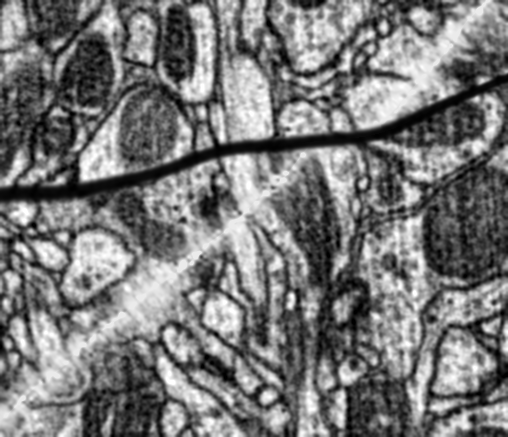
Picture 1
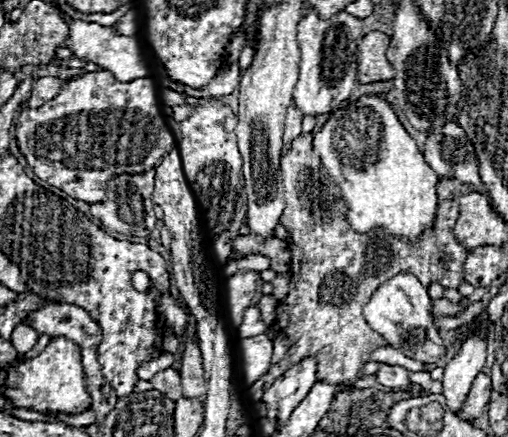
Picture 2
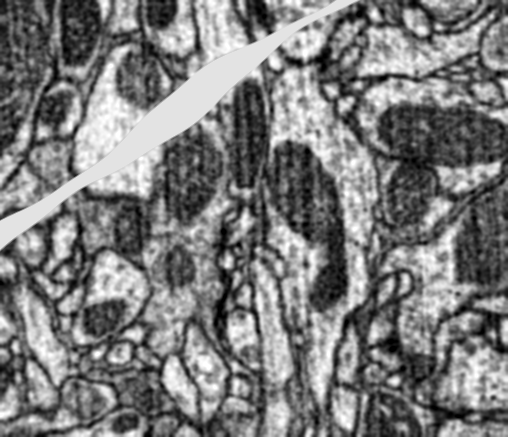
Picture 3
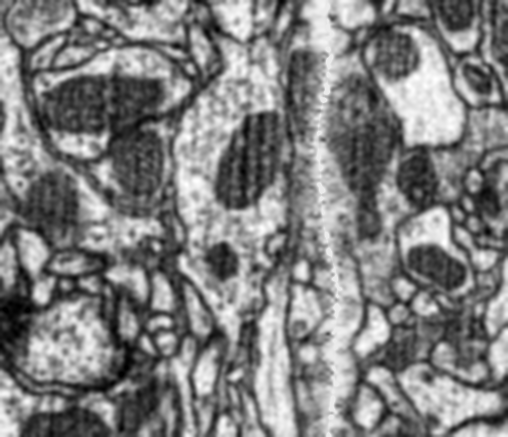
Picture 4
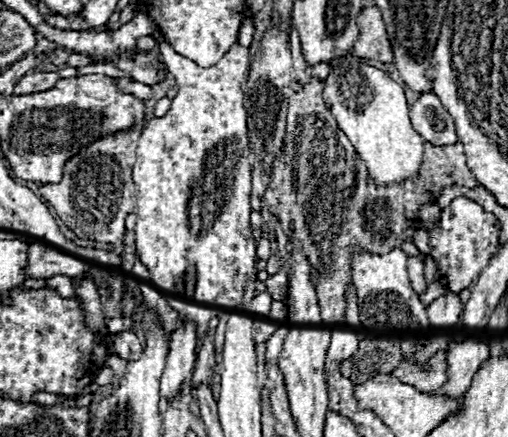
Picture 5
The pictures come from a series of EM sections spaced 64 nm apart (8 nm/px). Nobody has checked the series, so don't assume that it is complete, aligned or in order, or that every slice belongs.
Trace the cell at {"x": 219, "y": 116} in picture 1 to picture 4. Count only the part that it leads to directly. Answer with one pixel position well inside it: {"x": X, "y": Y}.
{"x": 340, "y": 40}

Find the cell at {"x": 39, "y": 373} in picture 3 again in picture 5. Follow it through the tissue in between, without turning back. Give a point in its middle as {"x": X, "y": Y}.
{"x": 464, "y": 360}

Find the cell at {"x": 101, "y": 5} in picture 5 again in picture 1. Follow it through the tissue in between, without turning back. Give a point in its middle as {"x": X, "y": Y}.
{"x": 423, "y": 21}

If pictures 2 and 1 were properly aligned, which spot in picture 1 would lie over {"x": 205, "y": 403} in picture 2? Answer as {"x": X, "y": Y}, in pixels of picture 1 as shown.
{"x": 318, "y": 386}

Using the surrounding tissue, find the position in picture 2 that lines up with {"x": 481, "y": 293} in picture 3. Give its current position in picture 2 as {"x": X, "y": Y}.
{"x": 58, "y": 288}

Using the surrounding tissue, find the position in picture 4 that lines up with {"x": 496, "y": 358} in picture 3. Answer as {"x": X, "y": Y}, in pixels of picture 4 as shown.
{"x": 54, "y": 327}

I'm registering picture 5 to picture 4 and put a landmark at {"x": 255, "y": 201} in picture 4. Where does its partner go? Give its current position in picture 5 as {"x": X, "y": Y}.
{"x": 216, "y": 229}

